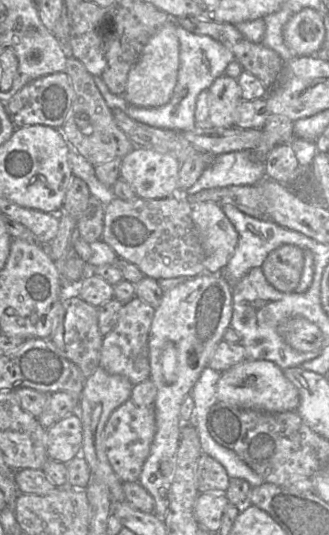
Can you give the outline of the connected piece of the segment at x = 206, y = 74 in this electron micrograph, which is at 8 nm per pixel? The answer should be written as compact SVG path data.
M181 26L177 27L177 37L179 39L179 70L177 82L170 101L160 107L143 108L129 105L124 96L113 94L103 79L93 76L95 84L100 90L109 108L120 109L130 118L143 124L174 131L189 131L197 126L195 121L195 106L198 95L202 90L208 89L214 80L225 74L237 79L243 68L233 53L220 42L207 35L198 35L187 31Z

